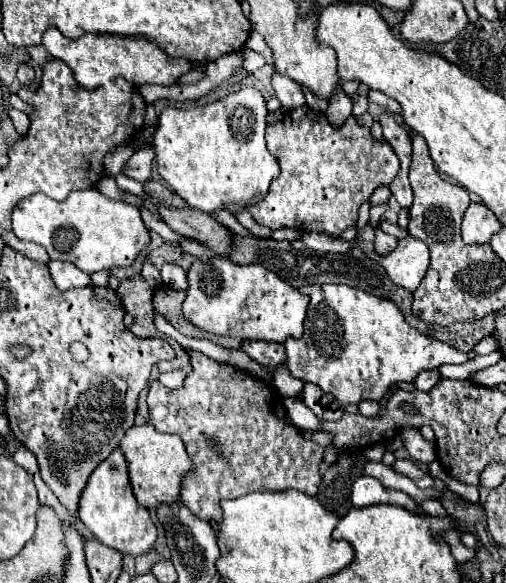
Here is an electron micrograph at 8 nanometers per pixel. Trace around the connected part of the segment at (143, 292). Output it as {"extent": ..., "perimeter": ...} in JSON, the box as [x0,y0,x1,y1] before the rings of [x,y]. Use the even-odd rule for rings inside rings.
{"extent":[117,273,161,337],"perimeter":[[[141,273],[131,275],[131,279],[125,279],[119,285],[117,293],[123,299],[127,313],[135,317],[135,325],[131,327],[131,331],[139,337],[160,337],[161,334],[153,323],[153,305],[151,305],[153,291],[149,283],[141,277]]]}

